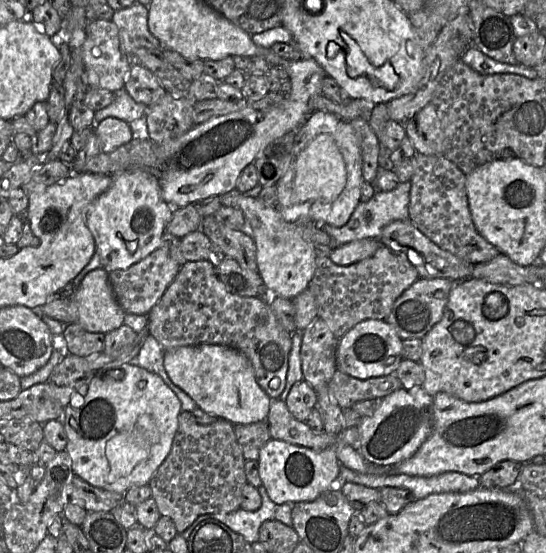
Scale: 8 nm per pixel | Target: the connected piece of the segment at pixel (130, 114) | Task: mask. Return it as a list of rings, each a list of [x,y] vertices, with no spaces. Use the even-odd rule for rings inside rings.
[[[125,89],[115,92],[113,102],[102,110],[96,111],[93,118],[92,131],[96,125],[106,118],[116,118],[130,123],[144,118],[148,108],[136,102]]]

